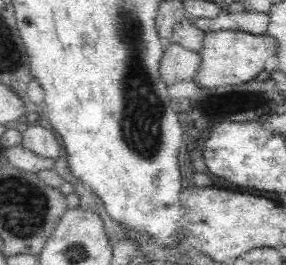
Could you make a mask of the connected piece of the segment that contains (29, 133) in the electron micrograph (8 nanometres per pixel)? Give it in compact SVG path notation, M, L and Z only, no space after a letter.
M27 125L21 129L21 147L33 154L55 160L62 154L62 145L49 129L37 125Z

